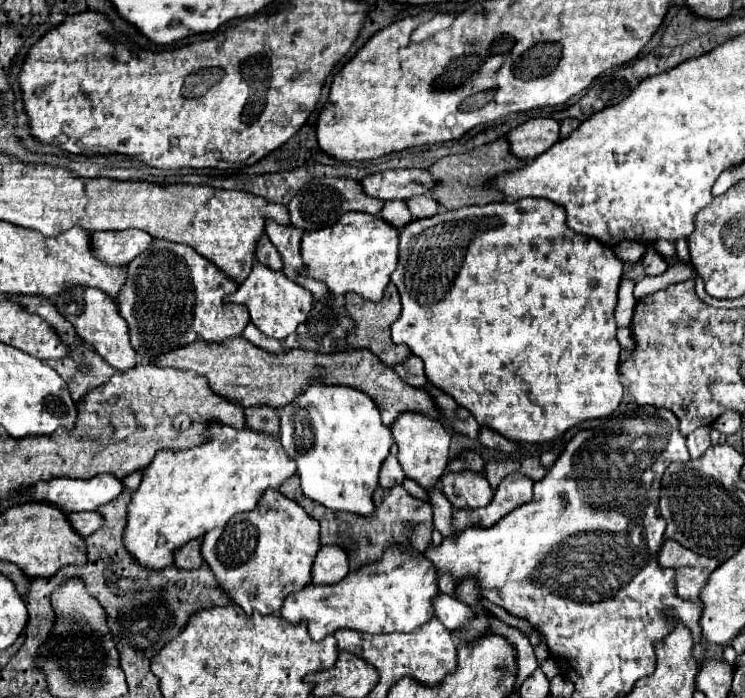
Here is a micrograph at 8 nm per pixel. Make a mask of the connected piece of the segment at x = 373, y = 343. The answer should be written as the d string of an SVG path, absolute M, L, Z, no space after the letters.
M388 284L384 290L384 298L380 302L370 302L364 300L358 294L346 294L346 310L350 312L350 316L356 322L356 332L350 334L348 342L354 348L366 348L372 354L376 354L386 366L396 366L398 362L404 362L410 356L410 348L408 346L398 346L392 342L390 338L390 326L392 322L400 316L400 296L394 284Z

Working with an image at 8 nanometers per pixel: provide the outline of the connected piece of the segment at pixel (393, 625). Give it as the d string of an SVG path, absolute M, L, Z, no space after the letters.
M398 548L398 550L386 550L386 554L382 556L382 562L376 562L374 566L366 566L366 570L350 572L338 584L332 584L332 586L310 584L308 588L290 594L280 614L288 622L300 622L300 620L308 622L308 630L314 640L322 640L324 636L334 634L340 628L356 630L362 634L410 632L434 616L432 598L436 594L438 594L438 576L434 574L434 564L424 554L414 554L414 550L410 548Z

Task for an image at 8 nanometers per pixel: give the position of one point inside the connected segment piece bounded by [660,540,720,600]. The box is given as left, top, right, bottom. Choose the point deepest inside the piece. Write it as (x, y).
(692, 570)

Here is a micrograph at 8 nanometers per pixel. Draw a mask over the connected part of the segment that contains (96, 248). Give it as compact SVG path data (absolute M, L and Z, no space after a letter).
M120 230L120 232L94 232L90 236L92 252L108 266L126 266L152 242L152 236L144 230Z

